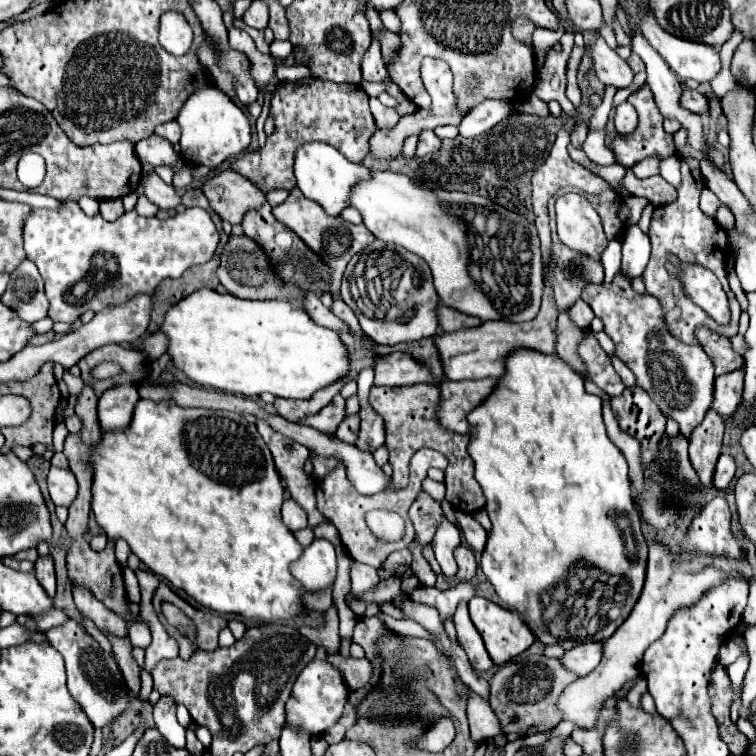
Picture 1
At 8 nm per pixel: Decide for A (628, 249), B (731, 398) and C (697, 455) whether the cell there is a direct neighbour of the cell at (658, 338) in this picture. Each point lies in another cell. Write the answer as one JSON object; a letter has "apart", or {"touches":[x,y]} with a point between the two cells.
{"A":{"touches":[624,275]},"B":{"touches":[713,391]},"C":{"touches":[699,424]}}

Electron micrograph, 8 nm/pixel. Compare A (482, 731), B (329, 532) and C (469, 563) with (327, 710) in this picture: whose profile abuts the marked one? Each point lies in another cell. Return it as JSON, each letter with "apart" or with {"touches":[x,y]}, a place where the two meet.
{"A":"apart","B":"apart","C":"apart"}

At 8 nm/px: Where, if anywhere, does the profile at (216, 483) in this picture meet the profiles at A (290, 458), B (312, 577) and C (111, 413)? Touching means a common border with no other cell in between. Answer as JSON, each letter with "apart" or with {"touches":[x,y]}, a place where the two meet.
{"A":{"touches":[272,458]},"B":{"touches":[293,574]},"C":{"touches":[129,424]}}

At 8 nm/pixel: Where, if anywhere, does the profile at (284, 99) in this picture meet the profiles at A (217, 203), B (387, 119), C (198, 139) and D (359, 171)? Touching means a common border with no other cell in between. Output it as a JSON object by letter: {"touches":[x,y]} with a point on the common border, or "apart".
{"A":{"touches":[246,178]},"B":{"touches":[372,113]},"C":{"touches":[237,157]},"D":{"touches":[325,143]}}

